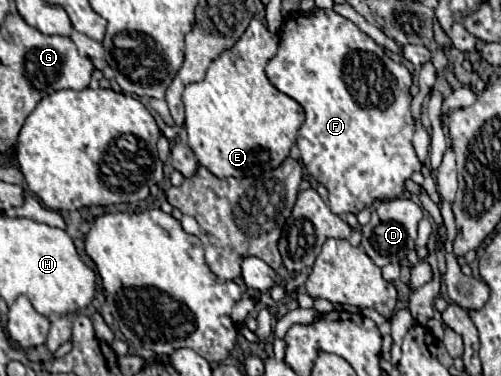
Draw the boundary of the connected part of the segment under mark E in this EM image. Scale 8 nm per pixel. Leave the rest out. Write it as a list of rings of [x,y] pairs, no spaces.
[[[253,18],[239,42],[229,52],[223,52],[217,60],[213,60],[207,76],[197,84],[189,84],[183,92],[189,146],[195,152],[199,164],[217,178],[249,178],[279,168],[289,156],[297,132],[305,122],[303,108],[293,98],[279,92],[265,74],[265,66],[277,54],[277,48],[279,36],[269,32],[259,18]]]

